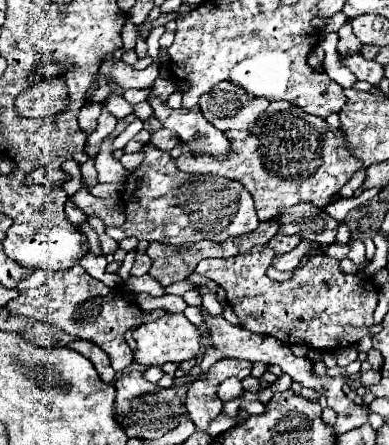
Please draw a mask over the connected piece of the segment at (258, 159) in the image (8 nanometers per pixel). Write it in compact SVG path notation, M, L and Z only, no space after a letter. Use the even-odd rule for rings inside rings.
M272 101L266 111L262 111L258 123L250 131L228 131L230 155L212 157L198 155L190 151L190 145L182 145L182 153L176 159L180 171L186 173L214 173L234 181L240 181L254 197L260 221L270 221L282 213L284 207L298 203L312 203L316 207L326 207L330 197L336 195L348 179L362 167L350 151L346 151L346 139L342 139L342 129L330 129L320 117L314 117L294 103ZM290 121L302 121L292 127Z

